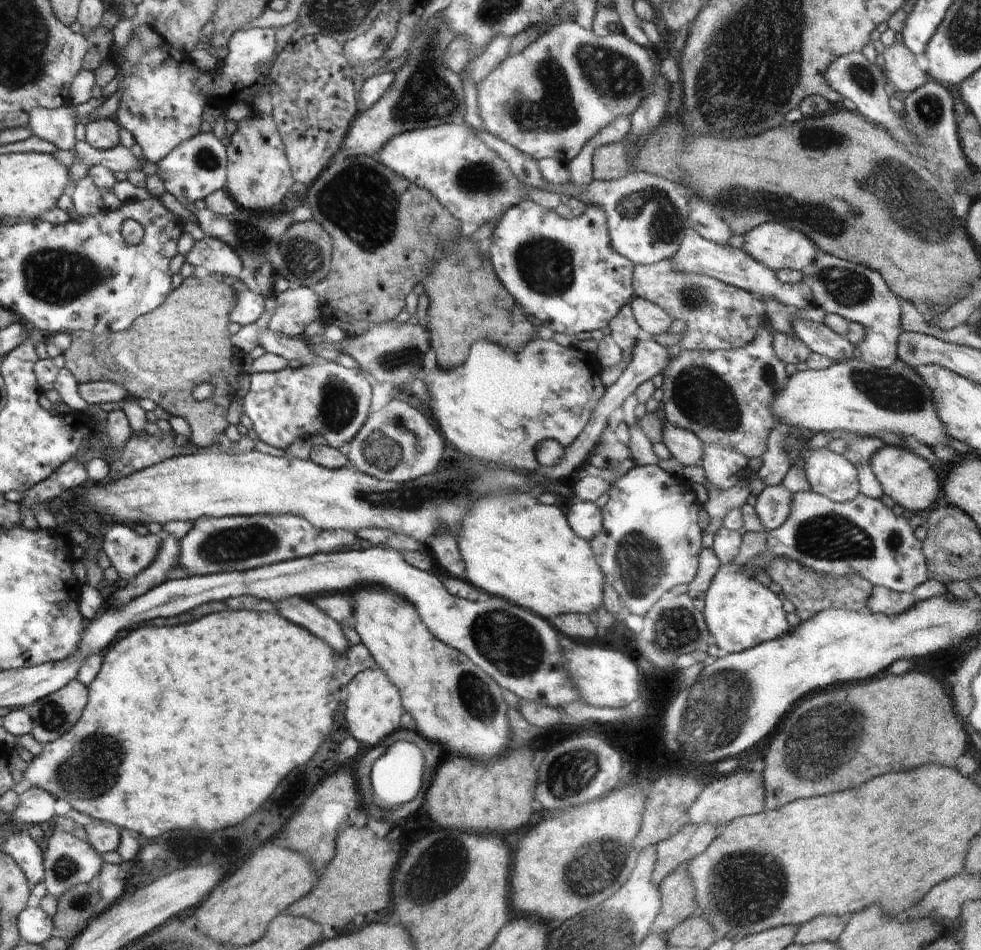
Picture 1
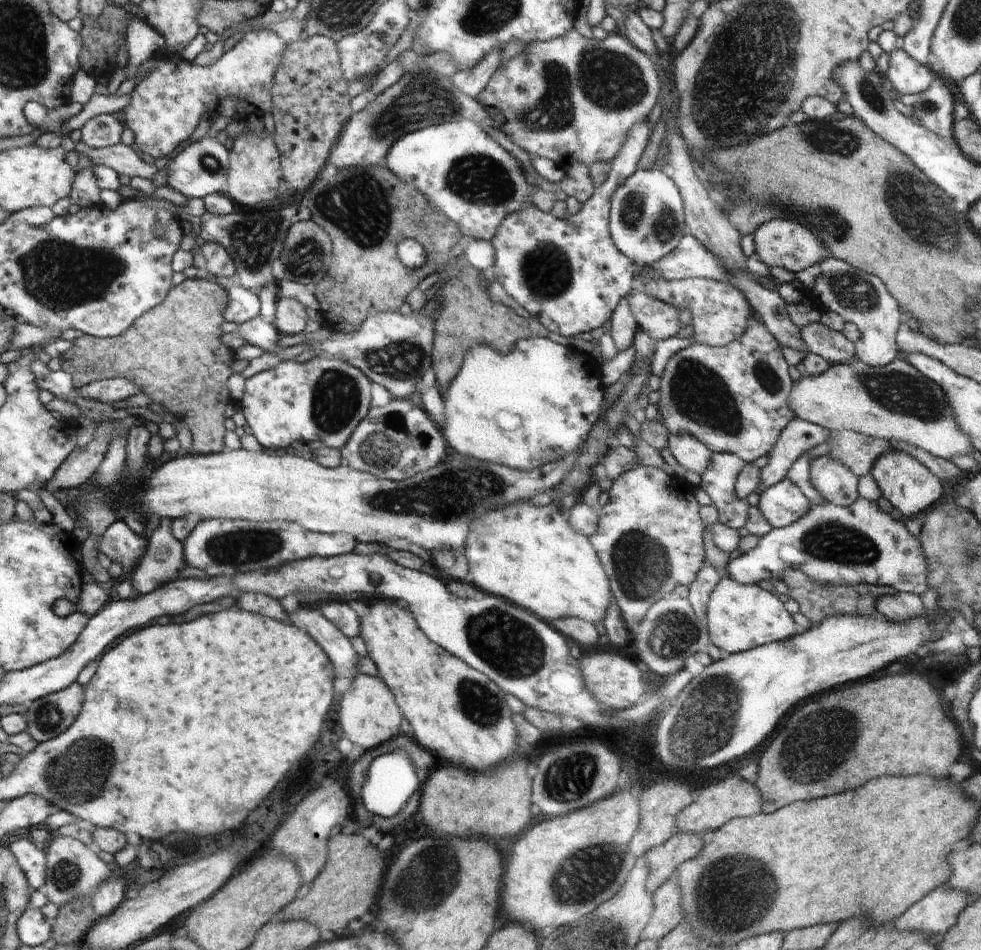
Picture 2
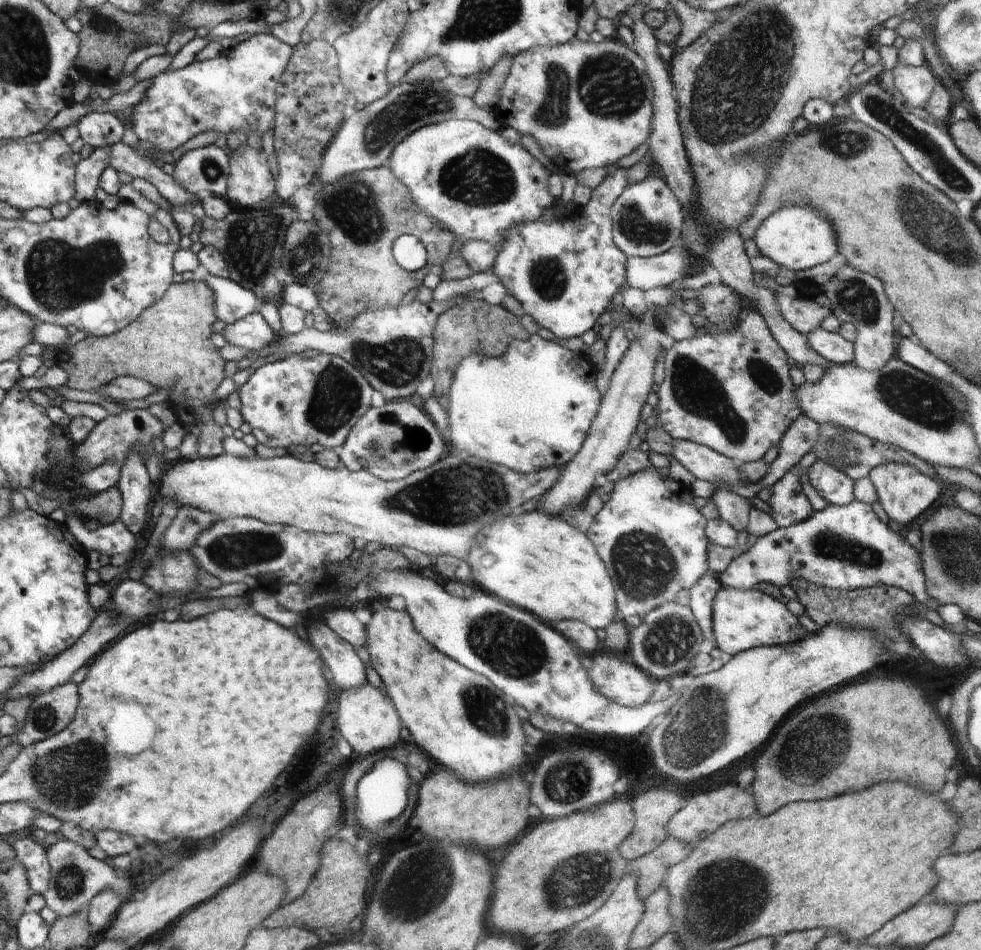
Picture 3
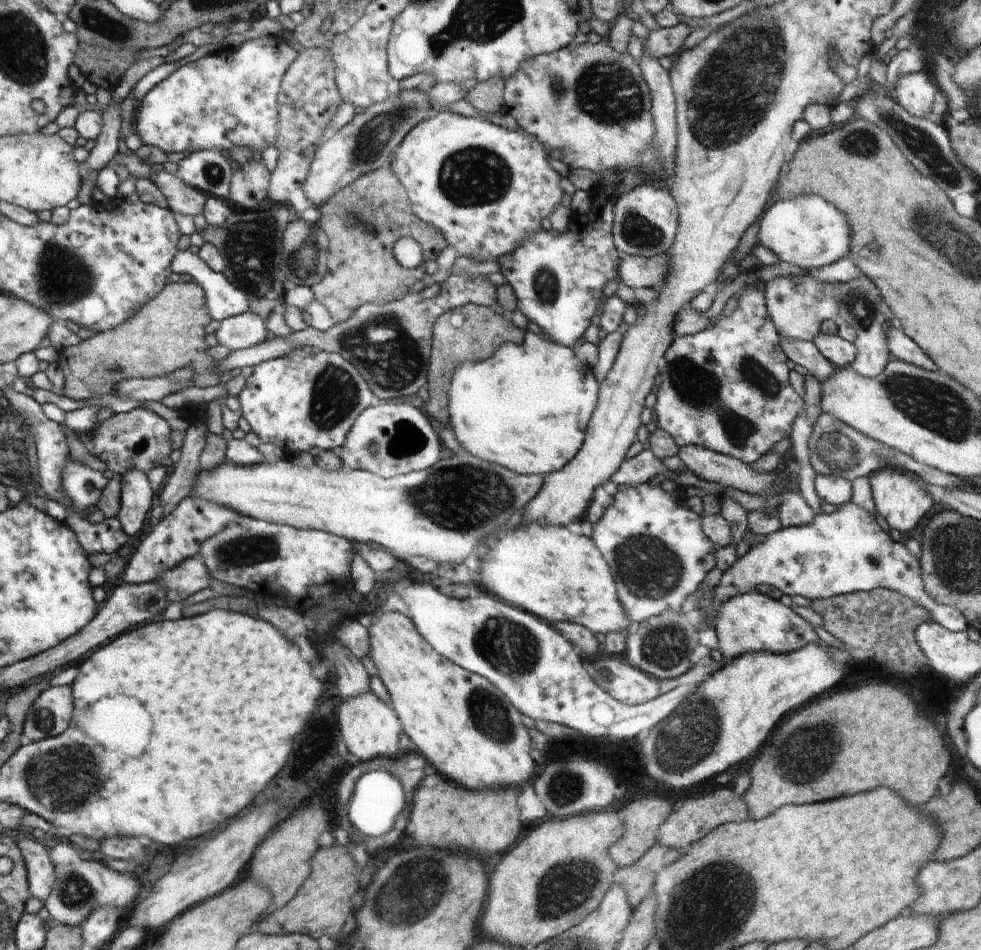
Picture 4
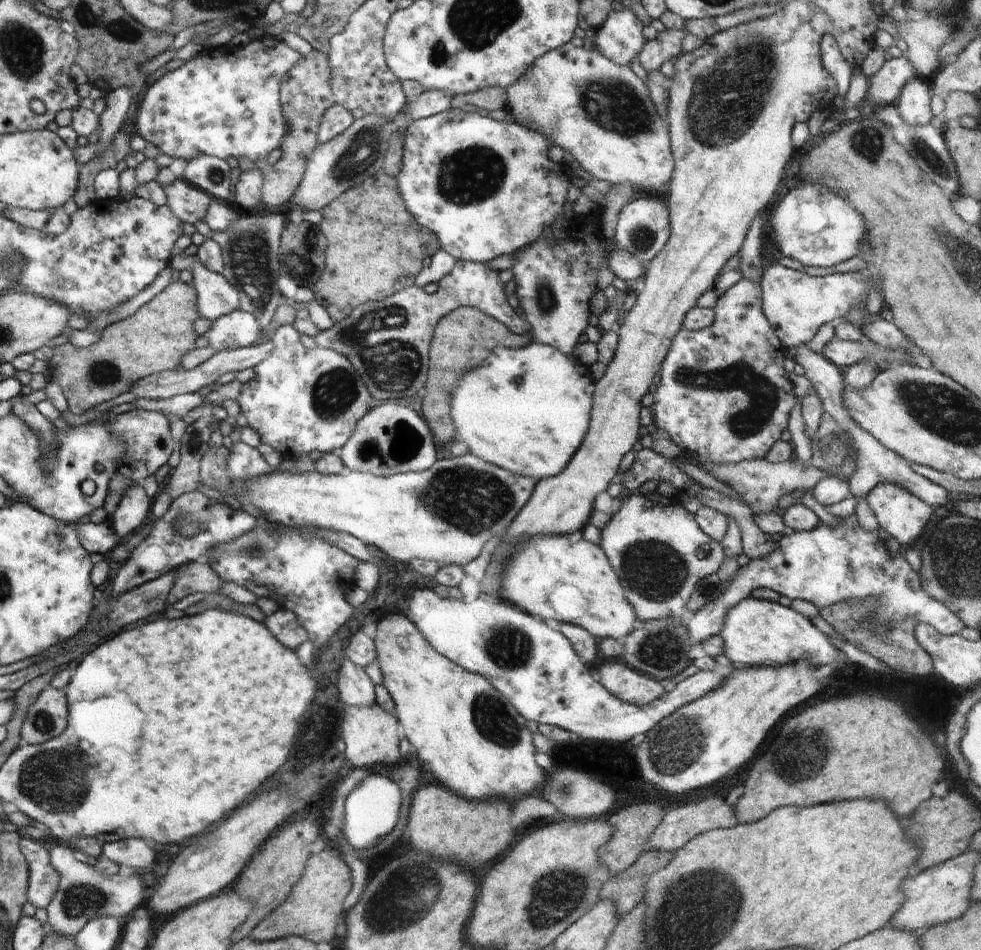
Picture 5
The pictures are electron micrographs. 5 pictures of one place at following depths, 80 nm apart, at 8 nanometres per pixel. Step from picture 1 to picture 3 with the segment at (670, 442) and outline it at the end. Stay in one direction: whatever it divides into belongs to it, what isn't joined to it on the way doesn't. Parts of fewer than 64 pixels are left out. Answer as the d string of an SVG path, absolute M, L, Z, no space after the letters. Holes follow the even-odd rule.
M689 440L675 441L673 455L696 479L708 480L712 484L714 481L726 481L732 486L741 484L739 463L707 446Z

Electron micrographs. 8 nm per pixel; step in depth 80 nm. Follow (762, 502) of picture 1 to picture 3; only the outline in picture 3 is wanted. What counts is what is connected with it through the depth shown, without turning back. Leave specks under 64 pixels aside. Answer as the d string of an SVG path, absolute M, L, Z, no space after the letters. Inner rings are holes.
M814 451L807 452L792 470L773 485L767 503L771 510L769 514L777 527L789 527L804 522L813 513L812 504L802 491L799 476L802 473L808 474L809 468L816 461Z

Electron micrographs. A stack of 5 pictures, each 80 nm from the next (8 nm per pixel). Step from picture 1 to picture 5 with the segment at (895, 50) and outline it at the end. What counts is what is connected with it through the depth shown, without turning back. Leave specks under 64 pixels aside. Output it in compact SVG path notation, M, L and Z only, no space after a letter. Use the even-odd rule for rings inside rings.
M920 76L908 81L900 91L896 106L901 116L912 126L930 123L934 112L931 108L933 90Z

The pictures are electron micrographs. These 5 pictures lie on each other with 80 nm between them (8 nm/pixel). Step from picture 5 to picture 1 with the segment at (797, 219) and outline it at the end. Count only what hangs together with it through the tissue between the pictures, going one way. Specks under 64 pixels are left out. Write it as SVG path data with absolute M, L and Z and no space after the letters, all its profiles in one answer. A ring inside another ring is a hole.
M773 220L749 230L744 235L744 240L742 250L773 271L782 270L782 268L801 270L812 262L818 252L817 246L804 233L788 225L775 223Z

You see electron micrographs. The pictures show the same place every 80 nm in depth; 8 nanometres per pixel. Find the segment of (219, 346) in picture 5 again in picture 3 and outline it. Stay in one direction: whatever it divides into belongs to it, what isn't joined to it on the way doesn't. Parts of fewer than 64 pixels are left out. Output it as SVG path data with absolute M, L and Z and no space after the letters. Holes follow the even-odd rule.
M258 312L230 323L224 328L222 335L228 343L246 348L250 352L260 351L278 337Z

